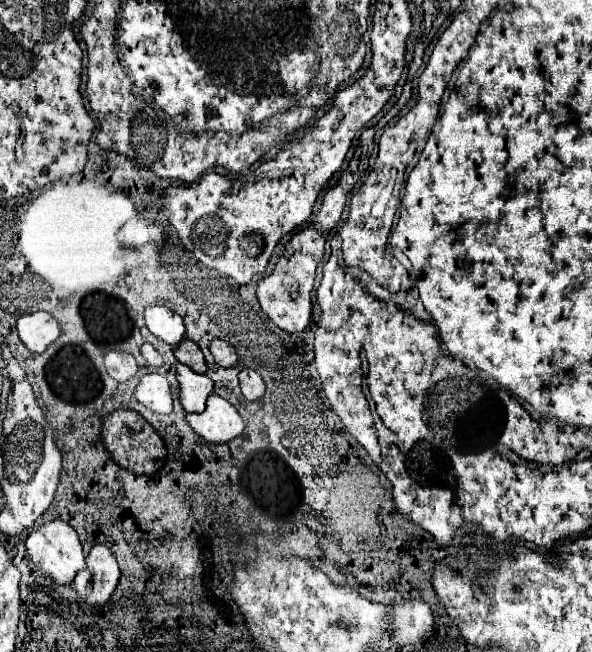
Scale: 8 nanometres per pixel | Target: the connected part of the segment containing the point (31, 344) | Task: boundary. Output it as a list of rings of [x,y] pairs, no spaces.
[[[37,311],[37,313],[19,317],[15,327],[17,327],[21,343],[31,353],[43,353],[61,333],[59,323],[53,319],[53,315],[45,311]]]

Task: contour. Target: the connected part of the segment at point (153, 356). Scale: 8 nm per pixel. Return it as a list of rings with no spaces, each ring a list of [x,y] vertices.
[[[145,343],[143,347],[141,347],[141,355],[145,357],[145,361],[149,363],[149,365],[163,365],[163,359],[161,359],[161,355],[157,353],[157,349],[151,345],[151,343]]]

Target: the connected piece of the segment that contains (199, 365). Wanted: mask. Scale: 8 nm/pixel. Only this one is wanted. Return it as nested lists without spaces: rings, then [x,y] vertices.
[[[183,339],[175,349],[175,359],[181,361],[183,365],[191,367],[195,373],[205,373],[207,371],[207,365],[205,365],[205,359],[203,359],[203,353],[199,349],[197,343],[193,343],[191,339]]]

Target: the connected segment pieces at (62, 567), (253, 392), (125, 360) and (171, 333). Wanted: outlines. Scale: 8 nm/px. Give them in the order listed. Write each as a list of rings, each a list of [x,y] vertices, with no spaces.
[[[59,519],[45,523],[39,529],[33,529],[25,541],[25,551],[31,557],[31,561],[39,567],[39,571],[43,571],[59,585],[71,585],[75,575],[85,569],[85,555],[75,529]]]
[[[243,369],[239,373],[239,385],[241,385],[243,397],[249,401],[259,401],[265,393],[265,383],[253,369]]]
[[[109,351],[105,355],[105,369],[115,381],[127,381],[139,371],[135,357],[125,351]]]
[[[153,305],[145,309],[145,325],[155,337],[169,345],[177,345],[185,337],[183,319],[163,305]]]

